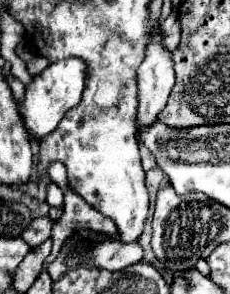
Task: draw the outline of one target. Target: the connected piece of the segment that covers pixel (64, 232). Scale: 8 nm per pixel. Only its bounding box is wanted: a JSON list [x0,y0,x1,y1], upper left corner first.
[42,191,116,272]

